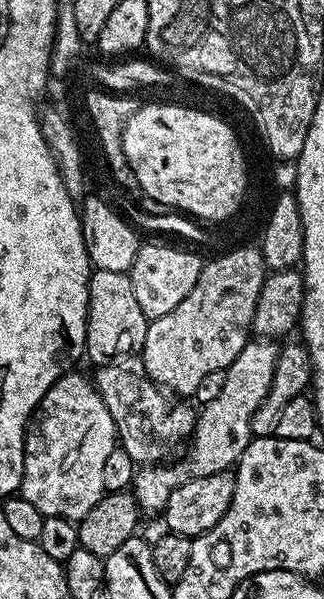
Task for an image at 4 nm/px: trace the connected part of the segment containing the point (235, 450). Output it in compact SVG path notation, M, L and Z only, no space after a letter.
M252 338L227 366L225 389L221 389L213 401L198 408L195 434L191 436L186 448L187 459L176 458L171 461L176 463L168 462L166 465L143 465L136 470L133 494L139 502L140 512L162 512L163 506L169 501L169 493L185 485L185 481L234 468L241 453L245 453L251 444L253 413L257 413L261 401L269 393L269 385L273 385L279 349L280 344L274 339Z

